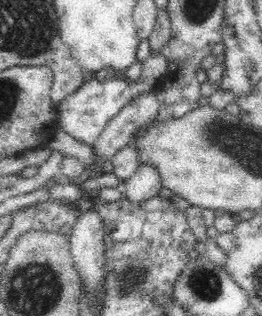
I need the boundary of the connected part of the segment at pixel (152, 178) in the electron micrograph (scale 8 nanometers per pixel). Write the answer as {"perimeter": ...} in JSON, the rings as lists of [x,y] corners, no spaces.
{"perimeter":[[[140,163],[136,172],[122,183],[122,191],[132,203],[142,203],[157,196],[162,188],[160,173],[152,163]]]}

